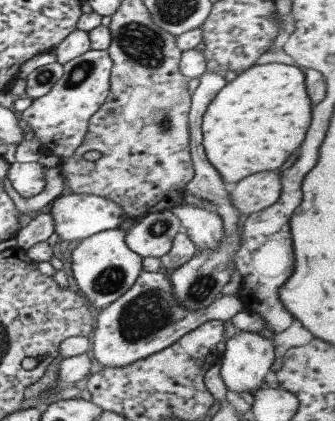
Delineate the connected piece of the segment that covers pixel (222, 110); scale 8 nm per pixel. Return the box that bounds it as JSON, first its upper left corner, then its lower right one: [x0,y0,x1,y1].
[202,64,312,186]

